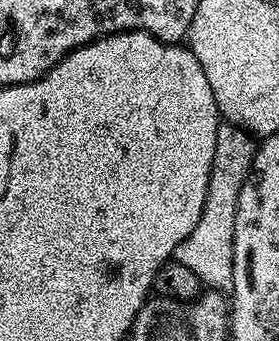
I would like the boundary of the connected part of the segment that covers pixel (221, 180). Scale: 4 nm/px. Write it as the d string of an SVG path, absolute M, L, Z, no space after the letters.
M219 123L216 130L216 154L212 162L212 174L208 184L208 198L204 202L204 210L200 214L200 222L196 222L196 230L176 246L173 259L184 262L192 274L202 279L203 285L212 290L230 290L234 287L234 235L236 234L236 206L240 202L240 190L244 190L244 182L252 170L254 155L258 152L255 137L235 124Z

